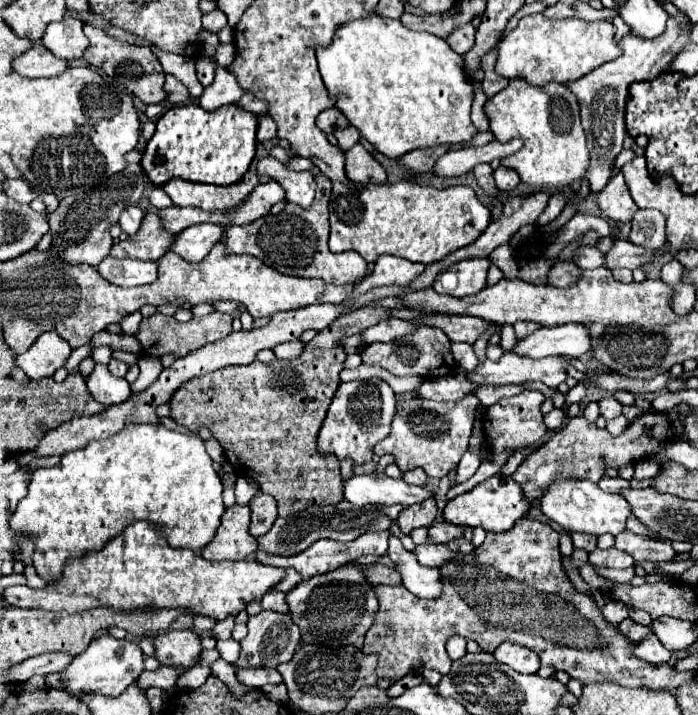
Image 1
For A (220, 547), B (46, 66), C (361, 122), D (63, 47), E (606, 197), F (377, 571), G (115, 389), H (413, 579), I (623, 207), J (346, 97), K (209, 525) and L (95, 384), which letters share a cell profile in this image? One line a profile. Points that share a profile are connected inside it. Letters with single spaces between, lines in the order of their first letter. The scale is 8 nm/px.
A
B
C J
D
E I
F
G L
H
K

